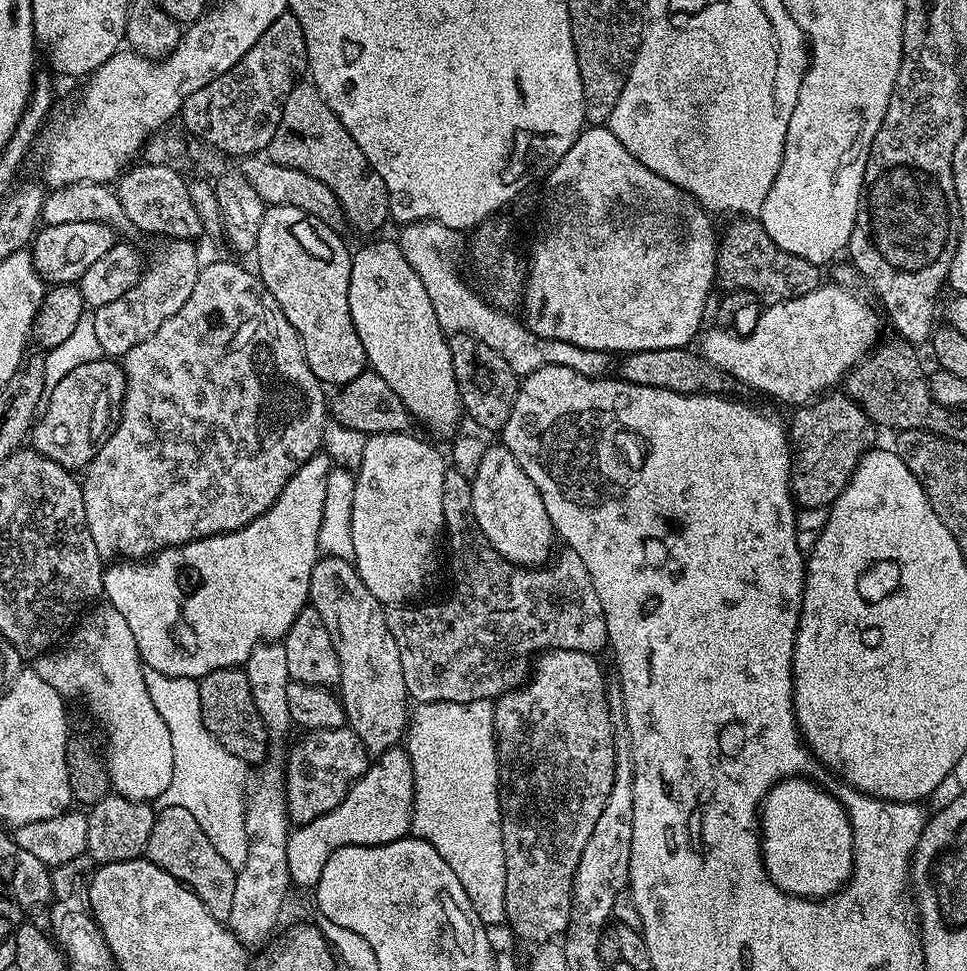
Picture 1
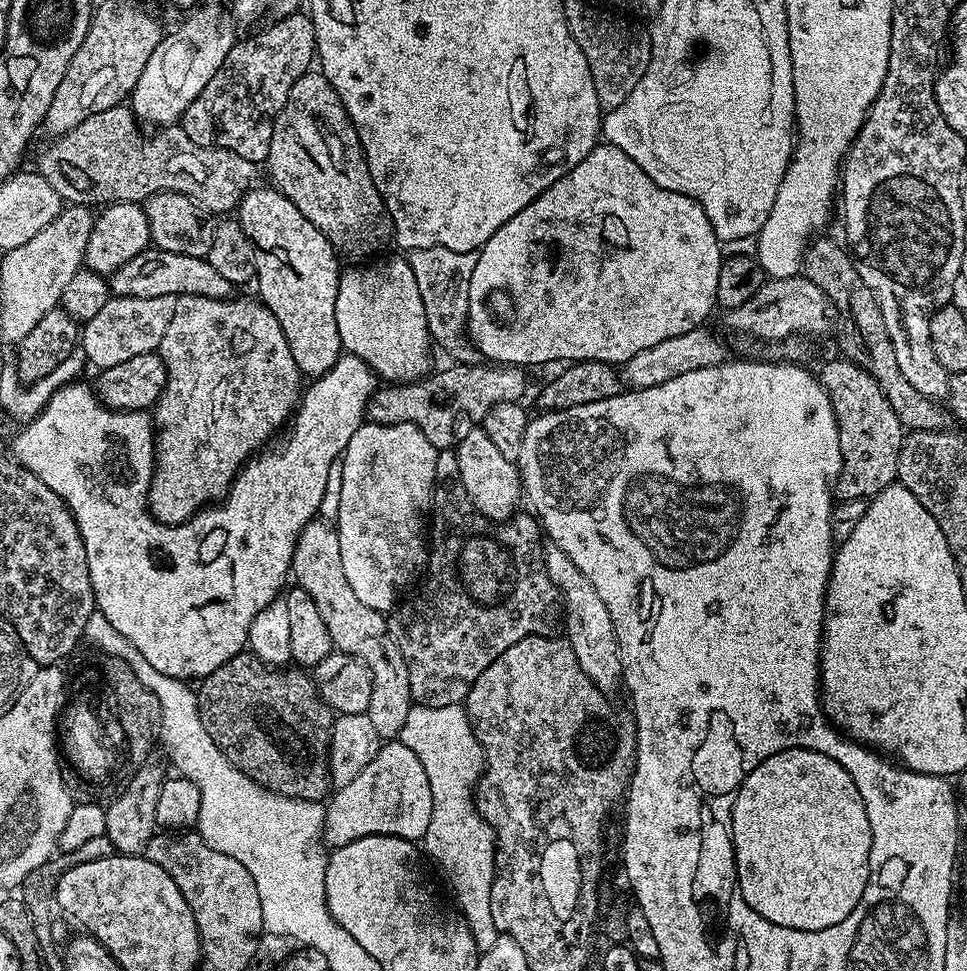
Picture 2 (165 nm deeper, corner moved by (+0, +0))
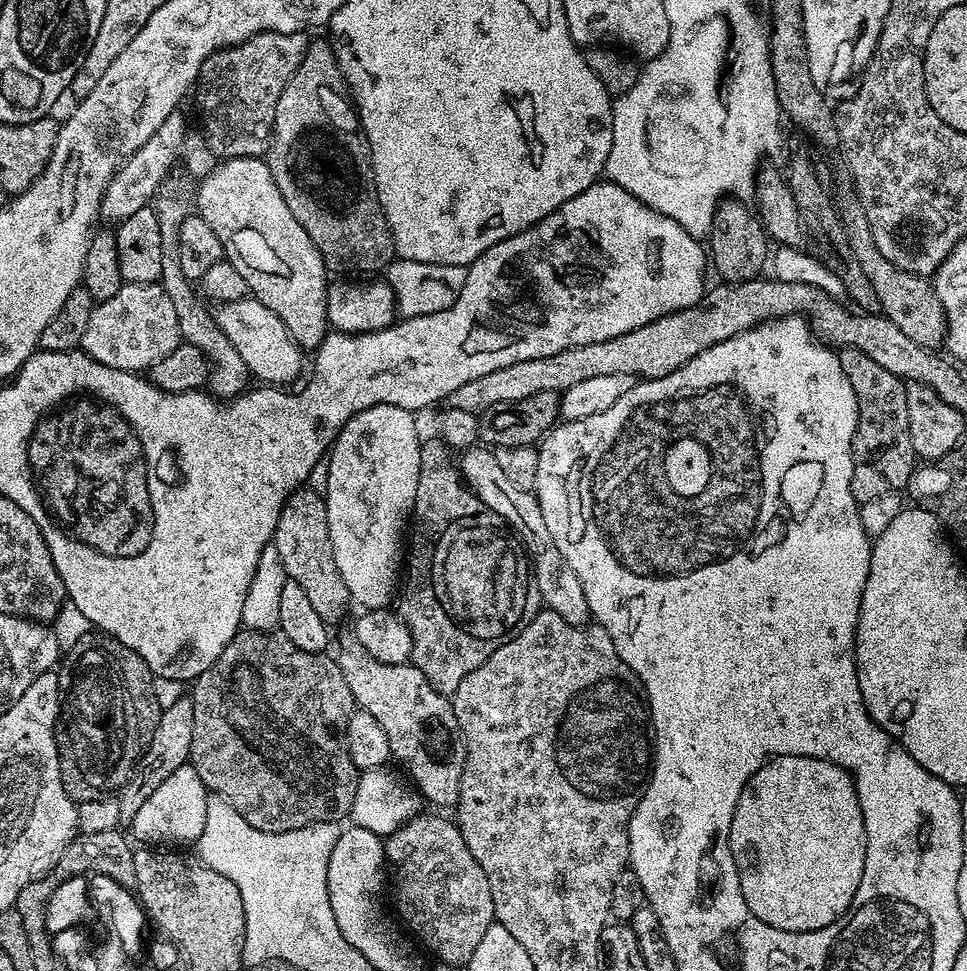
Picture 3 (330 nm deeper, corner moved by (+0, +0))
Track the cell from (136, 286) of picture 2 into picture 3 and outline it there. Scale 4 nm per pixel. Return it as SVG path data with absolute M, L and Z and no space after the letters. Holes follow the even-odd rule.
M245 298L216 304L214 308L216 325L230 338L230 342L248 364L249 373L256 376L257 381L268 386L288 386L300 372L304 364L305 353L294 342L294 338L286 330L282 318L274 314L262 302L254 298Z

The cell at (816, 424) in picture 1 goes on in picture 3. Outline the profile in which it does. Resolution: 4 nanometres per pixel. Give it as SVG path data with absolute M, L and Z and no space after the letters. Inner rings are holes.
M857 348L839 349L842 374L850 378L854 386L854 398L858 402L858 422L852 439L852 493L857 505L870 502L870 498L879 498L887 492L900 492L907 489L908 480L914 471L914 453L910 442L910 418L906 414L906 384L901 377L890 374L883 366L878 366L870 354L862 354Z

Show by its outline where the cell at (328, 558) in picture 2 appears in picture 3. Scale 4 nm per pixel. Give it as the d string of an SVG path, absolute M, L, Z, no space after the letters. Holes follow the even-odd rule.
M301 486L289 496L278 518L274 543L288 579L302 586L306 598L310 598L314 605L318 618L322 618L329 626L335 626L343 618L348 604L350 605L350 597L346 582L342 582L342 574L338 574L338 562L334 562L326 506L319 491L315 492L312 486Z

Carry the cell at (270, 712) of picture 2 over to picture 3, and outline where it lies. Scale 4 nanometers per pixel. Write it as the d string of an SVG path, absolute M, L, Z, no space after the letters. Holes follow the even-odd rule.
M241 630L228 643L226 650L218 654L213 664L201 676L196 677L190 688L190 698L194 702L194 738L190 738L188 755L192 769L196 771L198 778L202 778L209 793L222 797L230 806L234 806L234 810L238 810L238 814L242 814L242 818L246 818L250 826L263 832L285 832L318 822L340 822L349 815L362 773L361 769L354 766L346 742L348 723L357 707L350 686L346 686L346 678L342 678L342 670L331 655L298 650L298 646L294 646L294 642L290 642L290 638L286 638L286 634L279 630L271 632Z

